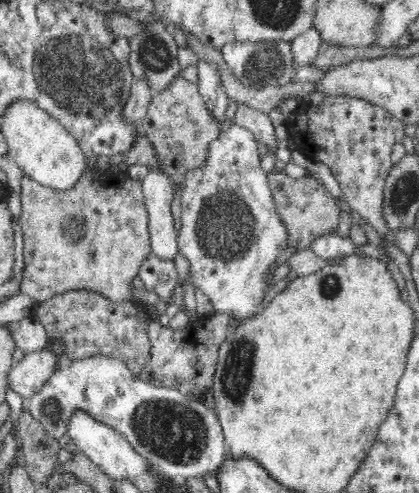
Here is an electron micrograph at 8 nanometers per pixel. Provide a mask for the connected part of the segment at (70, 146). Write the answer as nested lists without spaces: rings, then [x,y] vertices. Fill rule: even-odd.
[[[14,98],[5,107],[1,133],[5,136],[10,158],[30,178],[44,187],[70,188],[86,171],[88,160],[76,137],[32,100]]]

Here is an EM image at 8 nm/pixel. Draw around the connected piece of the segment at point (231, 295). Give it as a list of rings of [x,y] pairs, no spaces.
[[[236,123],[228,126],[226,130],[221,131],[219,137],[210,143],[209,151],[205,161],[197,168],[192,169],[194,176],[190,176],[186,180],[186,188],[184,194],[180,198],[181,208],[181,228],[177,235],[177,247],[179,252],[189,261],[189,275],[191,276],[191,284],[195,289],[201,290],[205,296],[211,301],[215,313],[232,313],[232,319],[242,323],[246,319],[254,317],[263,307],[265,294],[275,284],[270,282],[273,276],[275,262],[278,256],[284,251],[286,246],[286,227],[282,223],[282,219],[276,214],[274,207],[274,199],[272,199],[272,191],[268,186],[267,174],[260,167],[260,156],[258,155],[258,141],[252,134],[251,130],[238,126]]]

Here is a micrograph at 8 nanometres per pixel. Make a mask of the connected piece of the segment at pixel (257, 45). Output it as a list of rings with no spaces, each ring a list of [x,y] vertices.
[[[260,40],[256,42],[240,42],[225,44],[221,49],[224,62],[232,74],[242,84],[252,88],[266,88],[266,86],[281,86],[289,82],[293,74],[293,52],[291,42],[284,40]]]

